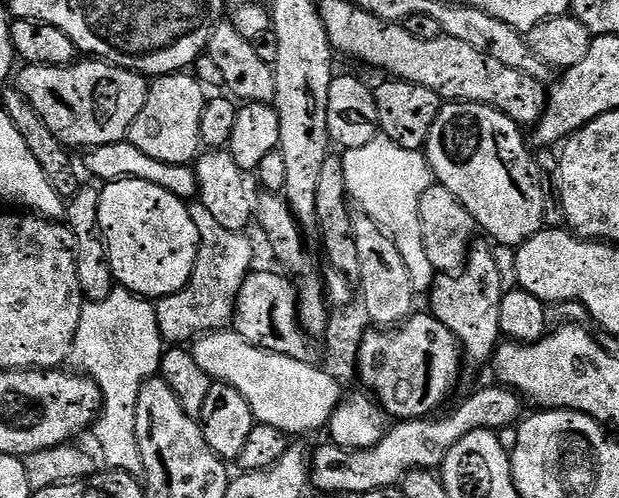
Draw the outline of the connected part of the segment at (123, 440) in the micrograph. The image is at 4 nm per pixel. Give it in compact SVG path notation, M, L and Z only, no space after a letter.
M114 290L103 301L83 303L80 326L76 330L69 363L79 373L94 380L102 391L102 410L93 425L92 433L94 432L95 438L98 439L98 448L102 451L100 460L107 469L121 470L129 476L144 477L144 458L140 458L140 446L136 442L136 398L140 398L142 383L147 378L159 375L163 351L164 341L160 334L160 326L156 322L156 307L149 299L134 292Z

